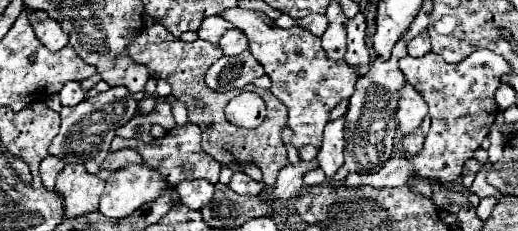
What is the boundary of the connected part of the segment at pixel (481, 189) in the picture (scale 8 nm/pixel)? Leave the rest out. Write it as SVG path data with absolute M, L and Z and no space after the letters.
M487 163L487 165L479 171L479 175L475 177L473 185L469 187L469 191L475 193L479 199L483 199L483 197L499 197L499 195L501 195L495 187L491 187L491 185L487 183L487 173L489 173L489 169L491 169L491 165Z

